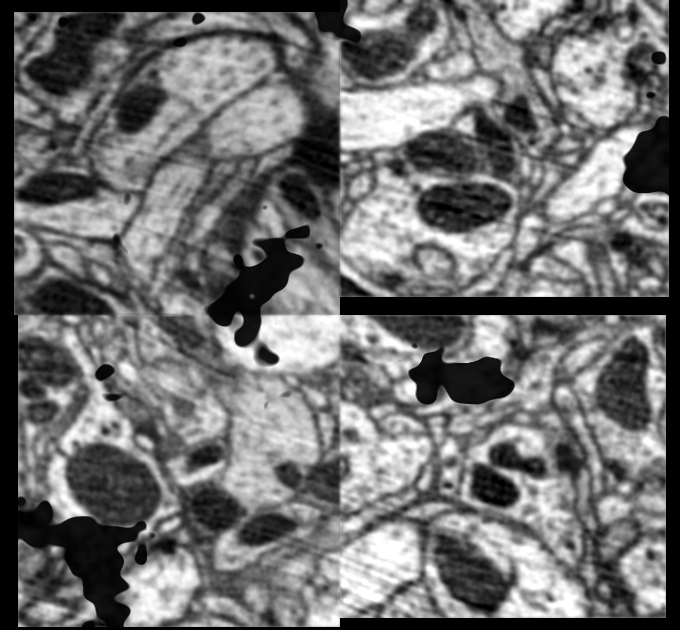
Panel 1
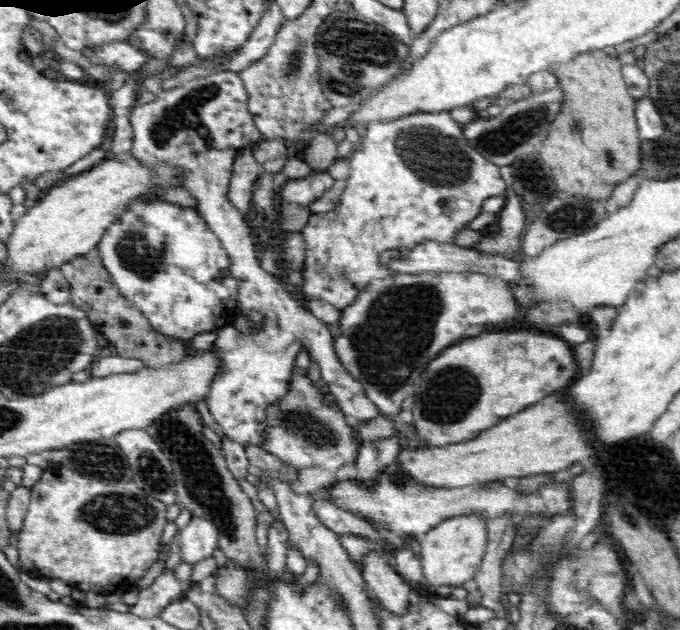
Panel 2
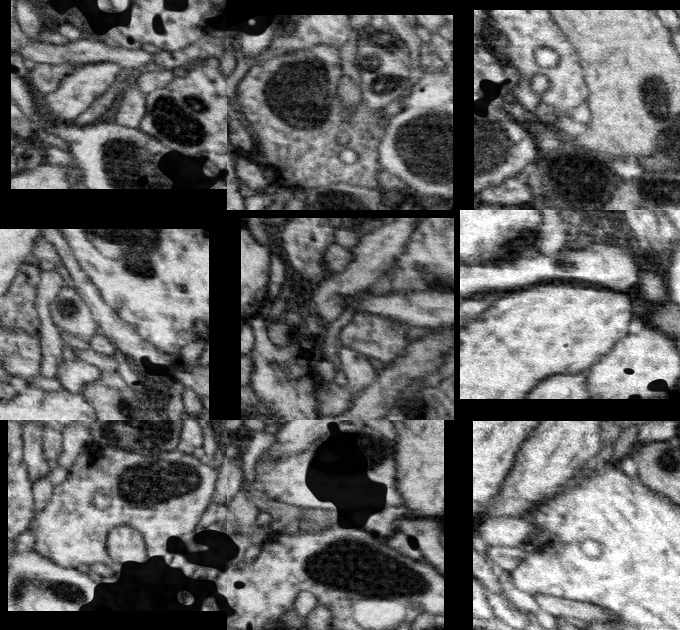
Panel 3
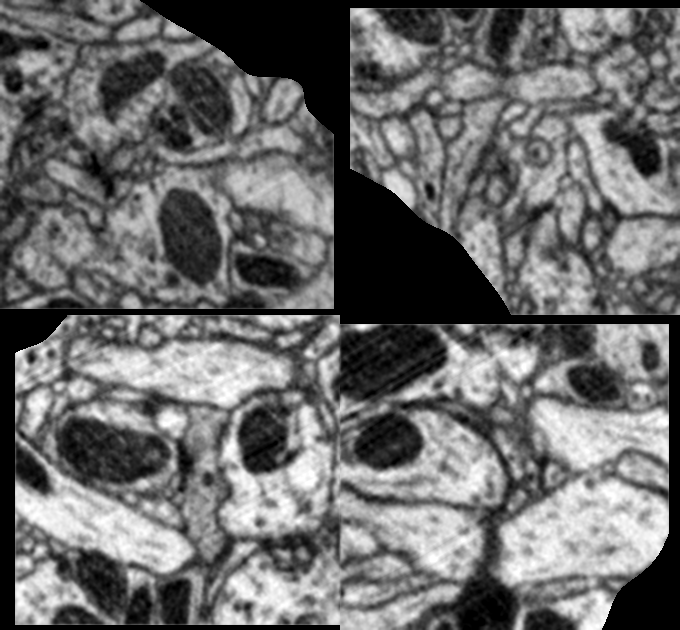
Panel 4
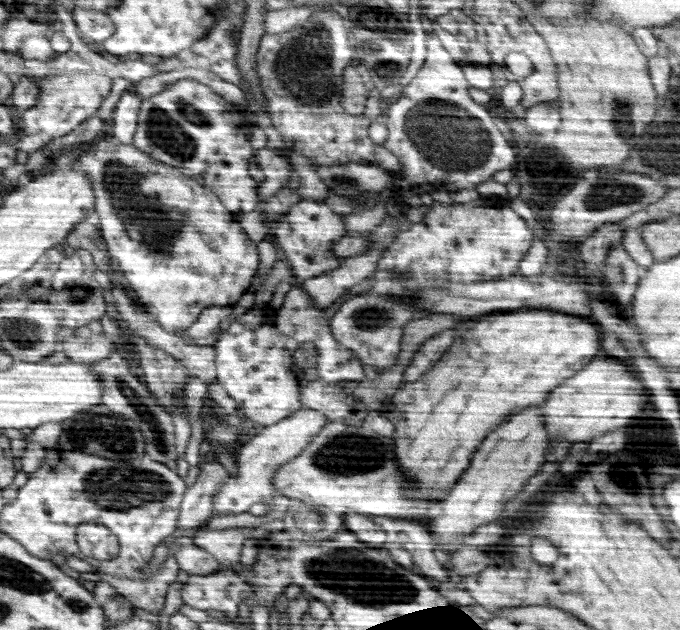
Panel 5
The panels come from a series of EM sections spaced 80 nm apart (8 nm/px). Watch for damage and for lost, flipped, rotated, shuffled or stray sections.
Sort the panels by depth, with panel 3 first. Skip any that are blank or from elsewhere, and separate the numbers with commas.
3, 5, 1, 4, 2

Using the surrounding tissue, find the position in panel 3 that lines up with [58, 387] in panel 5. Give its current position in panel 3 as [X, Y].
[62, 413]

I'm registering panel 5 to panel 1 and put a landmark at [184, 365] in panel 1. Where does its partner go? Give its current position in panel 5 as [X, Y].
[524, 22]

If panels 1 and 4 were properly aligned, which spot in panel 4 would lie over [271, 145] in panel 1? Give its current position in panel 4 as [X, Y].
[456, 575]

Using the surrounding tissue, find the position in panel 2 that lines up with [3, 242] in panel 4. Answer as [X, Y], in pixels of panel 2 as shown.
[283, 286]

